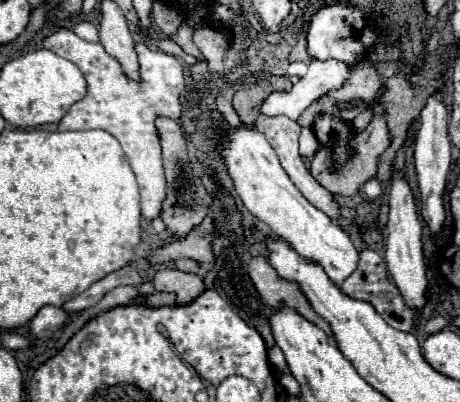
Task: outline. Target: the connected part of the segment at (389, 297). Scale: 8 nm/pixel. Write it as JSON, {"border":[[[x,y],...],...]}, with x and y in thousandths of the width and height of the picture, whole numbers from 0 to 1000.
{"border":[[[785,622],[780,627],[780,657],[776,657],[776,672],[741,706],[741,721],[772,741],[772,746],[793,746],[802,756],[815,761],[815,771],[833,786],[833,796],[841,806],[850,806],[854,816],[863,821],[876,821],[876,826],[893,826],[902,821],[902,781],[898,771],[880,756],[867,716],[846,697],[841,687],[841,667],[837,667],[837,647],[811,627],[811,622]]]}

